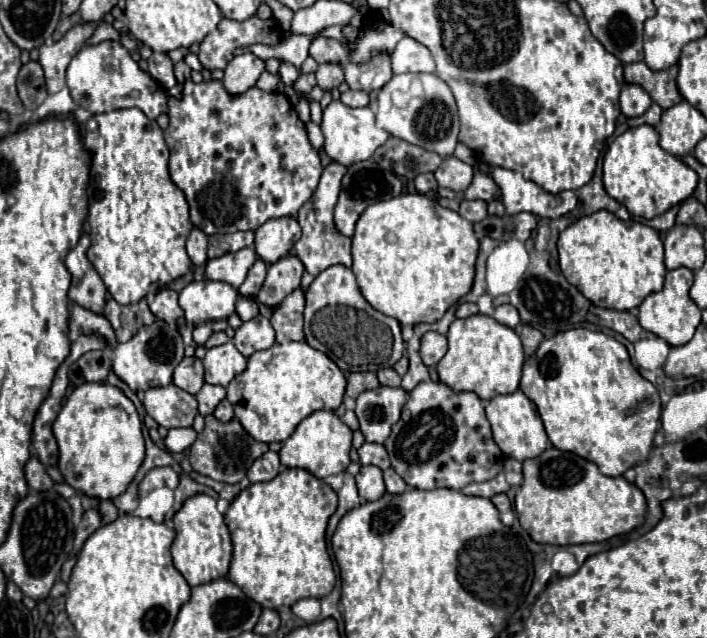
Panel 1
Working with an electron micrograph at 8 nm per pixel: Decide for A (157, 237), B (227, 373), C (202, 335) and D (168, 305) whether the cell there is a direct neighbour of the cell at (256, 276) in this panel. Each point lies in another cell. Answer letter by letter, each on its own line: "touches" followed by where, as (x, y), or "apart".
A: apart
B: apart
C: apart
D: apart

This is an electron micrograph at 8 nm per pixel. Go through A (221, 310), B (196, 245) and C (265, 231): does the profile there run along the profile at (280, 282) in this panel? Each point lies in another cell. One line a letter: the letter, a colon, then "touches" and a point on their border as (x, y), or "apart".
A: apart
B: apart
C: touches (278, 259)

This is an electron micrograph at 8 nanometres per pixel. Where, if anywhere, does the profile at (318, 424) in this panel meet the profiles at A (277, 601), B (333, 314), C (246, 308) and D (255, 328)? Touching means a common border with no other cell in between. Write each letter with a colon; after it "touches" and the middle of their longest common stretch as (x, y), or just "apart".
A: touches (306, 470)
B: apart
C: apart
D: apart

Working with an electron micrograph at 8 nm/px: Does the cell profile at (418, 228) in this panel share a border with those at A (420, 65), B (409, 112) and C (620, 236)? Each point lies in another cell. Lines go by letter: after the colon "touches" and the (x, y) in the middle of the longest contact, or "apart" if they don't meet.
A: apart
B: apart
C: apart

